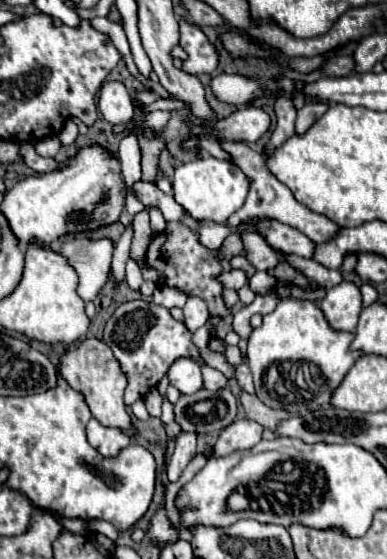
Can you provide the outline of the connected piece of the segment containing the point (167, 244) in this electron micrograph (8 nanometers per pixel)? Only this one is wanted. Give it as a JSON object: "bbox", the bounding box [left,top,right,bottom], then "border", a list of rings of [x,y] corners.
{"bbox":[145,223,245,317],"border":[[[167,223],[167,229],[163,233],[153,235],[145,255],[145,263],[163,273],[163,281],[167,287],[175,287],[189,297],[201,297],[207,303],[211,315],[225,317],[231,313],[231,309],[223,301],[223,283],[219,283],[219,275],[223,273],[221,261],[217,259],[219,251],[223,251],[227,261],[231,261],[235,255],[245,255],[241,235],[231,233],[219,249],[207,249],[199,243],[199,235],[185,223]]]}

